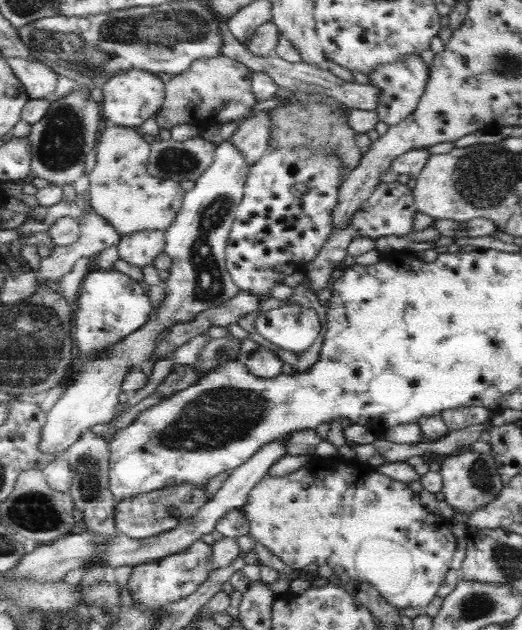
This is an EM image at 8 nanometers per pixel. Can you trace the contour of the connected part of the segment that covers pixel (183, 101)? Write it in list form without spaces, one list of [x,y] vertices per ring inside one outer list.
[[[224,55],[198,59],[186,73],[171,76],[165,84],[165,102],[155,116],[156,123],[167,131],[180,124],[190,124],[198,133],[214,126],[240,124],[250,117],[259,102],[254,95],[253,80],[253,70],[238,59]]]

